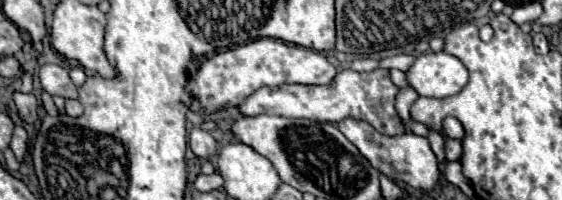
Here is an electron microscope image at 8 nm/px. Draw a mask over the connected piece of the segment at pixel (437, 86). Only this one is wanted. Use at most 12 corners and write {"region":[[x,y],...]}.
{"region":[[426,52],[406,78],[420,96],[446,98],[466,86],[452,54]]}

